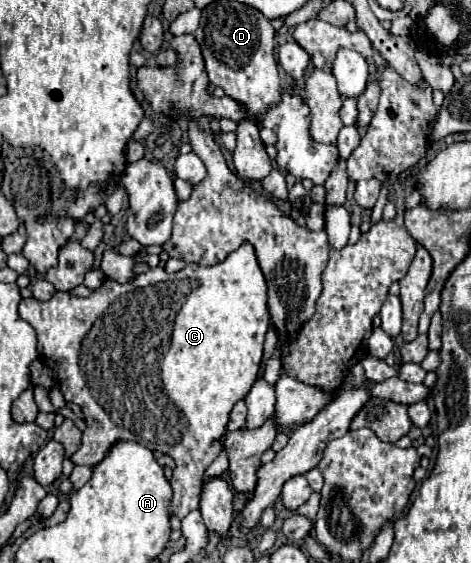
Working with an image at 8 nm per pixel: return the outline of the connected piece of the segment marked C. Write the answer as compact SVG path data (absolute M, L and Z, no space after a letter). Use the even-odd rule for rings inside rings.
M243 244L215 266L189 264L179 274L167 274L157 266L125 284L107 278L103 286L87 298L67 292L55 292L47 302L25 298L19 304L19 314L35 328L39 358L57 372L65 400L77 404L85 414L87 428L81 448L71 456L71 462L95 466L107 456L107 450L111 450L115 442L139 442L175 460L171 480L173 514L183 518L191 510L197 510L203 472L223 450L221 438L227 428L229 412L249 394L257 380L263 340L271 324L267 284L253 246ZM155 404L161 406L159 416L153 416L147 408Z

